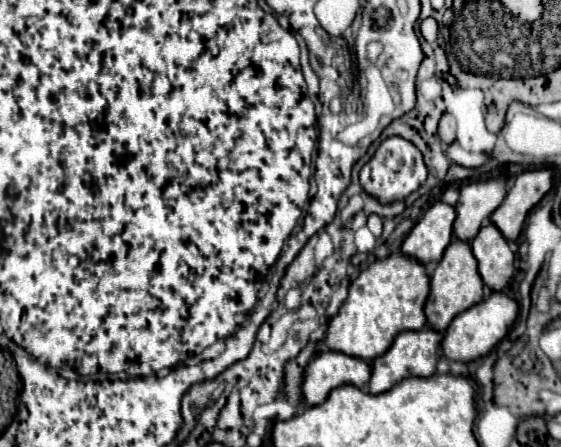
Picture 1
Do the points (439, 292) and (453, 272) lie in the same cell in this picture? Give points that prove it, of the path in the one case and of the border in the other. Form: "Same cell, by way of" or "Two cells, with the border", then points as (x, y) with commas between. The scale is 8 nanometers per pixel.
Same cell, by way of (452, 285)

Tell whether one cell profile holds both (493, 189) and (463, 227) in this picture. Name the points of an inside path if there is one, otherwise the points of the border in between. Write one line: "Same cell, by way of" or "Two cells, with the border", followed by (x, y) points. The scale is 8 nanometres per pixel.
Same cell, by way of (482, 209)

